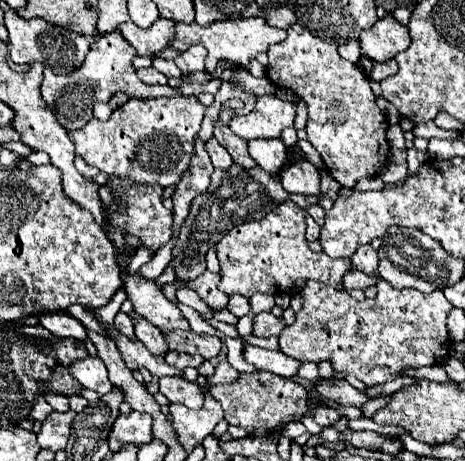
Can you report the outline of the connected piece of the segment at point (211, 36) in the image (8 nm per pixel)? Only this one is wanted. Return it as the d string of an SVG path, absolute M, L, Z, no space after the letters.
M256 16L256 18L242 18L242 20L222 20L222 22L214 22L214 24L206 26L206 28L198 26L196 22L192 22L192 24L176 24L176 38L174 38L172 46L178 51L184 52L185 47L190 46L191 42L200 42L208 50L206 72L210 72L210 74L214 72L218 60L237 63L243 69L249 71L249 61L251 59L256 58L258 53L266 53L268 46L286 40L286 36L288 36L286 30L274 28L262 16Z

